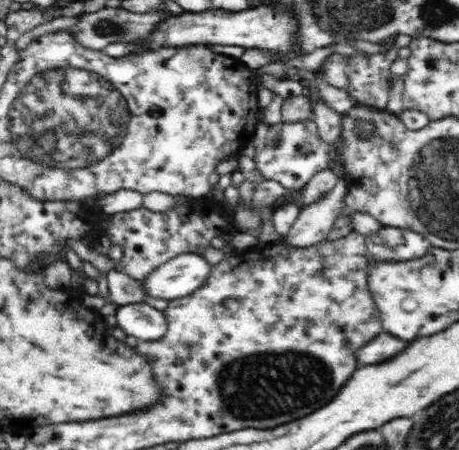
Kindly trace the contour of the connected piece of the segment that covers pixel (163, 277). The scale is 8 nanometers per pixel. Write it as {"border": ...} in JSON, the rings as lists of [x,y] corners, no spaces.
{"border":[[[180,253],[142,280],[144,294],[167,301],[187,297],[206,282],[212,268],[204,255]]]}

